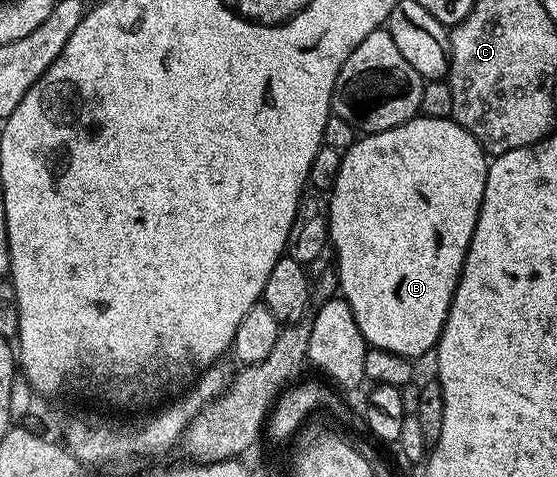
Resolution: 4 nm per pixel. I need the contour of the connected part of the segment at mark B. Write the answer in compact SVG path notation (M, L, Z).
M415 117L409 119L407 123L402 123L387 131L363 134L361 137L355 138L354 144L348 150L342 152L340 173L336 173L334 188L328 192L330 201L329 246L332 251L334 247L334 255L338 258L336 274L341 298L345 299L347 305L352 309L352 313L356 317L356 325L370 347L379 347L390 353L403 355L405 359L411 361L417 360L417 355L422 355L425 351L433 352L437 348L438 338L442 336L442 330L452 305L452 297L456 293L458 278L470 248L472 233L476 229L476 221L482 208L487 166L487 152L483 151L482 146L476 141L476 137L472 137L472 133L468 133L468 129L464 129L459 123L454 122L453 118Z

